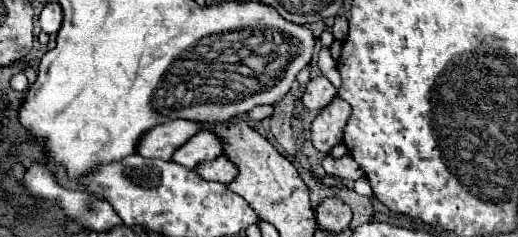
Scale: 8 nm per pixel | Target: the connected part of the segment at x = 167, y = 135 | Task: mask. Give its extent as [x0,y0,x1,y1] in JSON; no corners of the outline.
[137,121,199,161]

